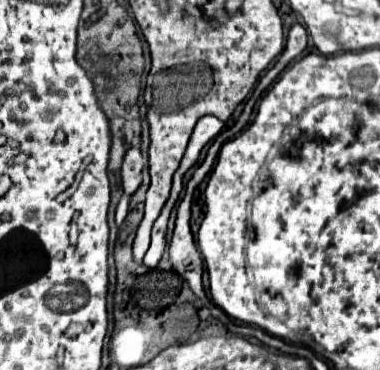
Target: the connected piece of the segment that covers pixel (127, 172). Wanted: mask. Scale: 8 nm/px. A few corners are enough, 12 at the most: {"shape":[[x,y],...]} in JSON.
{"shape":[[139,148],[125,154],[121,178],[125,194],[143,182],[145,158]]}

